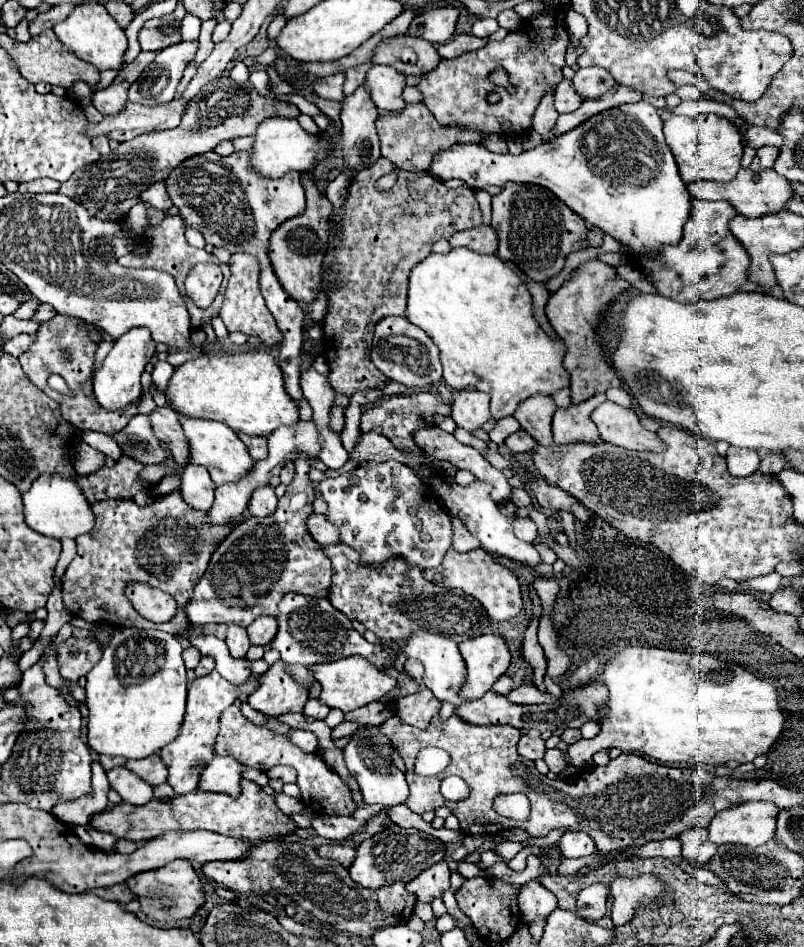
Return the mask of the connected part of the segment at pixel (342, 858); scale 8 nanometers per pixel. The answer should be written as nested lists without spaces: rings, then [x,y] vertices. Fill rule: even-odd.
[[[331,843],[331,845],[323,845],[317,849],[319,857],[325,857],[325,859],[333,859],[337,861],[339,865],[343,865],[345,869],[353,863],[355,859],[355,849],[349,847],[349,845],[341,845],[341,843]]]

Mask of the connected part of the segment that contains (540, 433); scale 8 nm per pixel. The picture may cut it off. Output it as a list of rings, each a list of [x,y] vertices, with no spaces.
[[[541,395],[531,397],[519,404],[513,416],[521,423],[521,427],[539,443],[539,445],[553,445],[553,433],[551,433],[551,419],[555,413],[555,403],[551,397]]]

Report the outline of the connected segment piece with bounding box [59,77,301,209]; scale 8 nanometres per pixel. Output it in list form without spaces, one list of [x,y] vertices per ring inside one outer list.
[[[229,77],[215,79],[207,83],[187,105],[183,121],[175,129],[153,131],[125,141],[101,163],[91,163],[71,175],[59,189],[59,193],[79,201],[85,209],[101,209],[105,203],[119,203],[133,199],[143,193],[149,185],[165,181],[179,163],[193,155],[213,151],[221,141],[231,141],[237,137],[247,137],[257,131],[257,127],[268,117],[288,117],[296,119],[301,111],[291,103],[280,101],[271,95],[263,96],[247,83],[235,83]]]

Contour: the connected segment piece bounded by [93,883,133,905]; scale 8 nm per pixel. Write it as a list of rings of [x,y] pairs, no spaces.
[[[125,883],[115,885],[115,887],[95,889],[93,893],[95,893],[97,897],[101,897],[101,899],[107,899],[107,901],[119,901],[121,905],[127,905],[127,903],[133,899],[133,895],[131,895],[131,893],[129,893],[129,889],[125,887]]]

